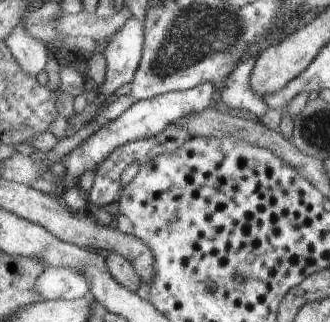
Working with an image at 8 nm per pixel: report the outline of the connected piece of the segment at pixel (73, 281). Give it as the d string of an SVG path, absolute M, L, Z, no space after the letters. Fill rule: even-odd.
M49 267L39 278L37 290L46 301L72 301L87 295L91 283L75 268Z

